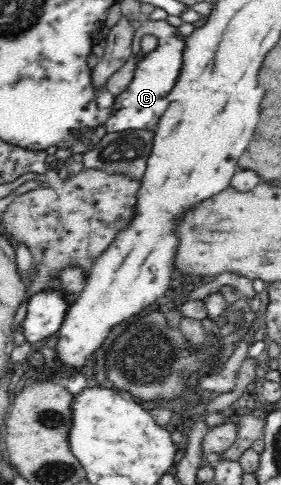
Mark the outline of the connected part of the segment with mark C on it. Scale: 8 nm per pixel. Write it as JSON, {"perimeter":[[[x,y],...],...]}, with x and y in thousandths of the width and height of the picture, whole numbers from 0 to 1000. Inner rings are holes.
{"perimeter":[[[520,35],[498,41],[495,54],[480,60],[470,89],[470,118],[498,113],[498,122],[480,134],[463,175],[438,192],[413,198],[406,216],[391,225],[391,241],[374,249],[381,274],[445,266],[544,270],[609,212],[609,184],[623,177],[626,163],[641,155],[658,89],[662,74],[644,72],[637,58],[616,56],[591,41],[537,43]],[[520,72],[548,74],[562,82],[562,91],[548,103],[505,113],[498,109],[498,89],[502,78]]]}

